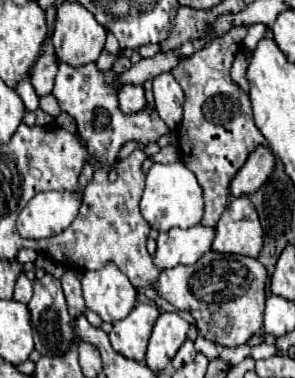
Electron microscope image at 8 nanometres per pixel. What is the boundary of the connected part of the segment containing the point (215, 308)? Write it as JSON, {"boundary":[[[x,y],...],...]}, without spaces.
{"boundary":[[[205,253],[195,265],[177,265],[163,269],[153,289],[179,311],[189,311],[203,337],[225,347],[245,345],[263,327],[267,269],[253,257]]]}

